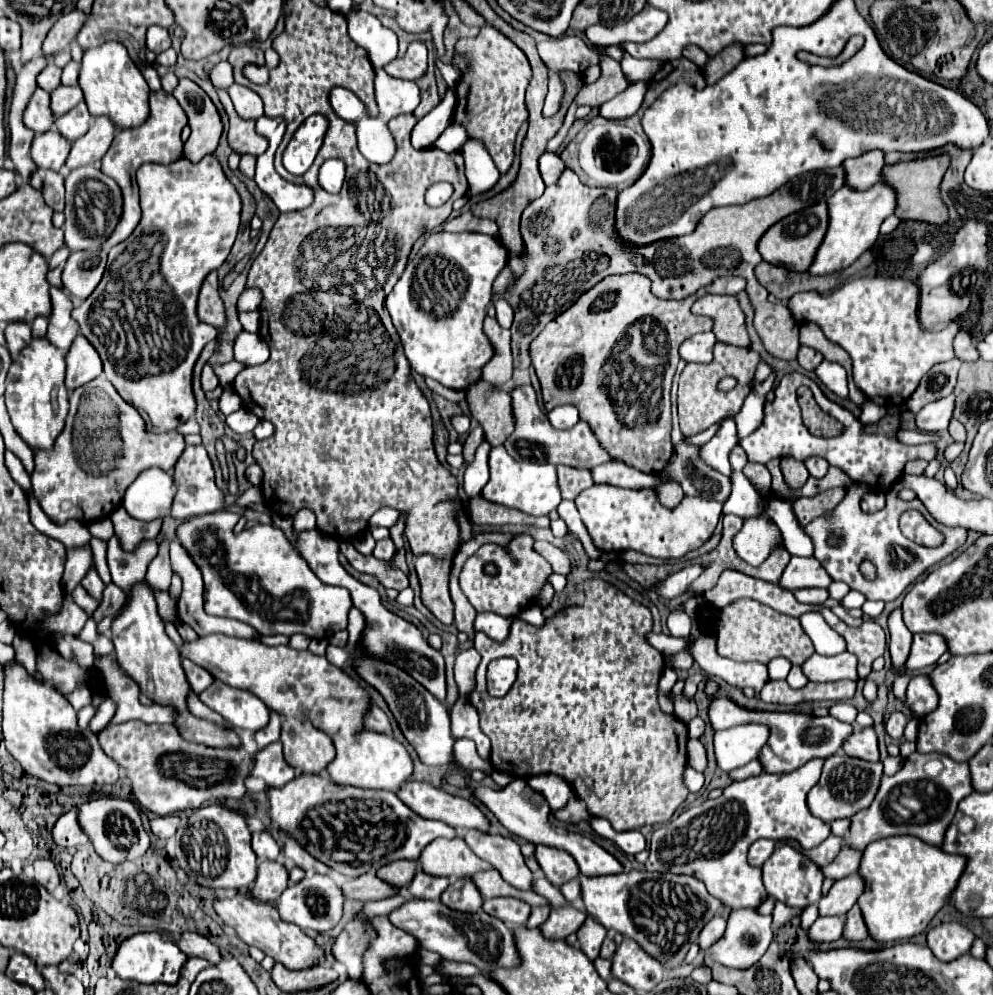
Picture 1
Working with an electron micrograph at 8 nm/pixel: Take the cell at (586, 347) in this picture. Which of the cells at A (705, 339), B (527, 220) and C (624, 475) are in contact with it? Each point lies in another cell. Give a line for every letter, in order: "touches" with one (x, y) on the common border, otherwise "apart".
A: touches (688, 338)
B: touches (651, 291)
C: touches (634, 467)

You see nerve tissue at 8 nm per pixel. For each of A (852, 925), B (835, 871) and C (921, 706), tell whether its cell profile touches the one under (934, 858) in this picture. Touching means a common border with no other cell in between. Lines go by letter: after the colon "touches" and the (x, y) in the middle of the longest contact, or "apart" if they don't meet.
A: touches (863, 919)
B: touches (860, 861)
C: apart

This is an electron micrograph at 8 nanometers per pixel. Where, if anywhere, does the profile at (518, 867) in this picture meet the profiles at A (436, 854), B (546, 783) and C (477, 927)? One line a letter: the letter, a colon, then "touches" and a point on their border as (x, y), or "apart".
A: touches (474, 852)
B: apart
C: apart

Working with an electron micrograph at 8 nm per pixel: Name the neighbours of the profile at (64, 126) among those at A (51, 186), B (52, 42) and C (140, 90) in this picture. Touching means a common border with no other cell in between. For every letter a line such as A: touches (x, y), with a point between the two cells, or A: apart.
A: apart
B: apart
C: touches (87, 108)

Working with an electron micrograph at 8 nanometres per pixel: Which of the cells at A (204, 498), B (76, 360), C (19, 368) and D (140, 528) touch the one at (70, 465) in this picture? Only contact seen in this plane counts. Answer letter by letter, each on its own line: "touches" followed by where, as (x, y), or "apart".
A: touches (178, 459)
B: touches (86, 384)
C: touches (62, 429)
D: touches (114, 511)

